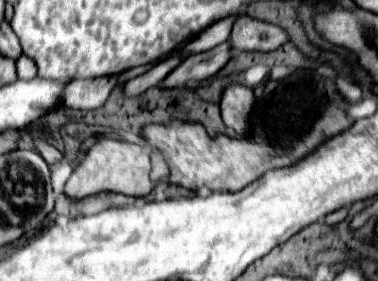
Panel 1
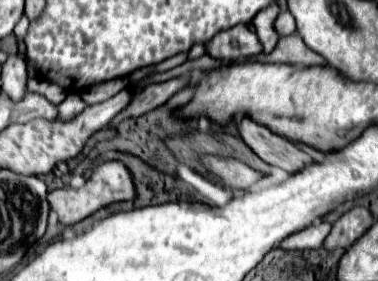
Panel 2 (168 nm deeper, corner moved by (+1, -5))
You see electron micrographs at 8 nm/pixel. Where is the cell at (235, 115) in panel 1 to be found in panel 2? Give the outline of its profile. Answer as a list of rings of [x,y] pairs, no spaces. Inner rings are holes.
[[[244,117],[238,125],[240,137],[242,141],[268,165],[280,167],[288,173],[298,173],[300,169],[304,169],[304,165],[310,165],[314,159],[304,153],[302,149],[298,149],[292,141],[288,141],[286,137],[274,135],[272,131],[268,131],[262,125],[256,125],[254,121],[250,121],[248,117]]]

